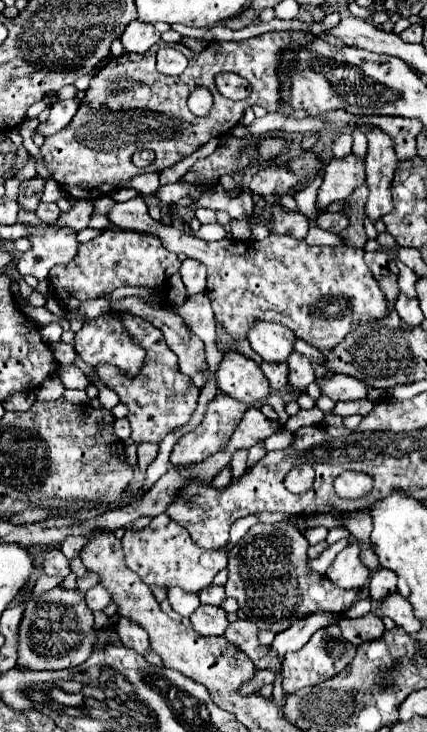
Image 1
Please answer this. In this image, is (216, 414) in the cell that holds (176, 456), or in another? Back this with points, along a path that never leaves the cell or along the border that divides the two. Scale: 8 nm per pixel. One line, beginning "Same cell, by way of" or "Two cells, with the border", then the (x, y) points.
Same cell, by way of (203, 441)

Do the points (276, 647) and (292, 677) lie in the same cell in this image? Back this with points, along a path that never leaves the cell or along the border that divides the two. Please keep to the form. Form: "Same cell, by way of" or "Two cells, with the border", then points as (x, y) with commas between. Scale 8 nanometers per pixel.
Two cells, with the border (282, 658), (287, 653), (302, 649), (315, 631), (327, 627), (327, 625), (337, 623)

